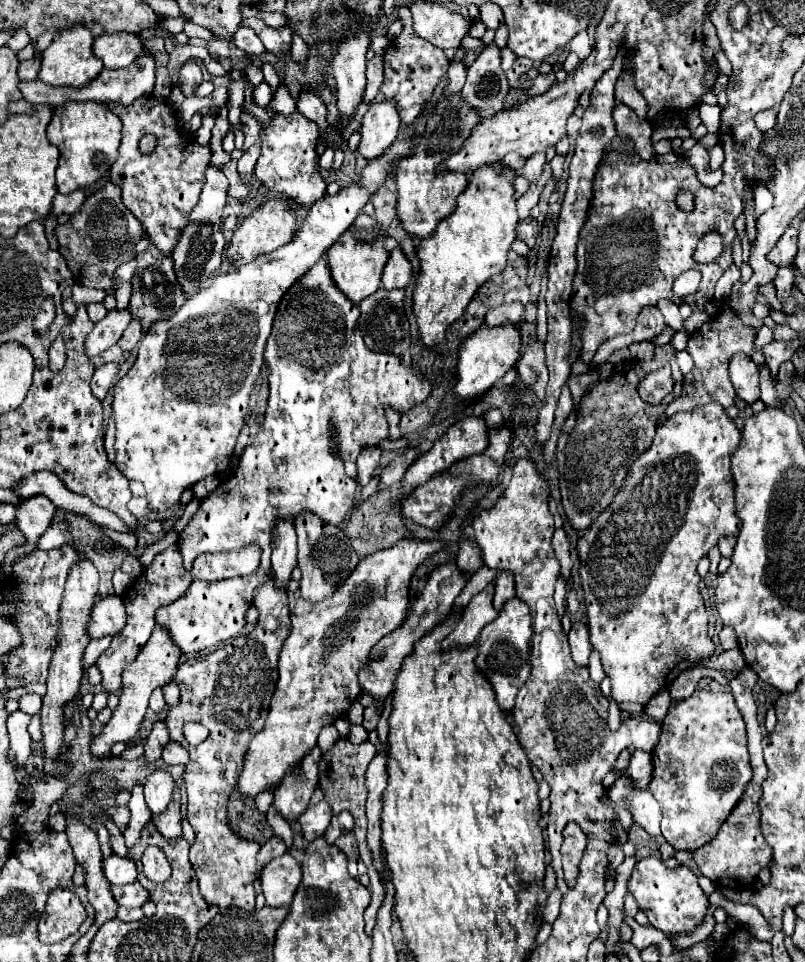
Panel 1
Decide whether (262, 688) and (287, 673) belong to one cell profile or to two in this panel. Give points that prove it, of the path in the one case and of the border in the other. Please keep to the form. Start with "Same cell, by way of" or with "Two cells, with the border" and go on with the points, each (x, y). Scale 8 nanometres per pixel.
Two cells, with the border (243, 766), (244, 754), (247, 752), (248, 744), (262, 730), (268, 717), (271, 699), (276, 691), (278, 681), (280, 652), (292, 629), (291, 610)

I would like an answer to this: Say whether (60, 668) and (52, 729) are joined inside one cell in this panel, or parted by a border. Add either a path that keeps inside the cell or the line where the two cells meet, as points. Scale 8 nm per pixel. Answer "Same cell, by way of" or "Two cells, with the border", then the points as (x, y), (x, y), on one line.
Same cell, by way of (54, 698)

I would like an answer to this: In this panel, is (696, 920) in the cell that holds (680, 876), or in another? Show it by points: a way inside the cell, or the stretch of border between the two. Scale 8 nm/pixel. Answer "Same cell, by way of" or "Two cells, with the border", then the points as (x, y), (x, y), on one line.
Same cell, by way of (696, 895)

